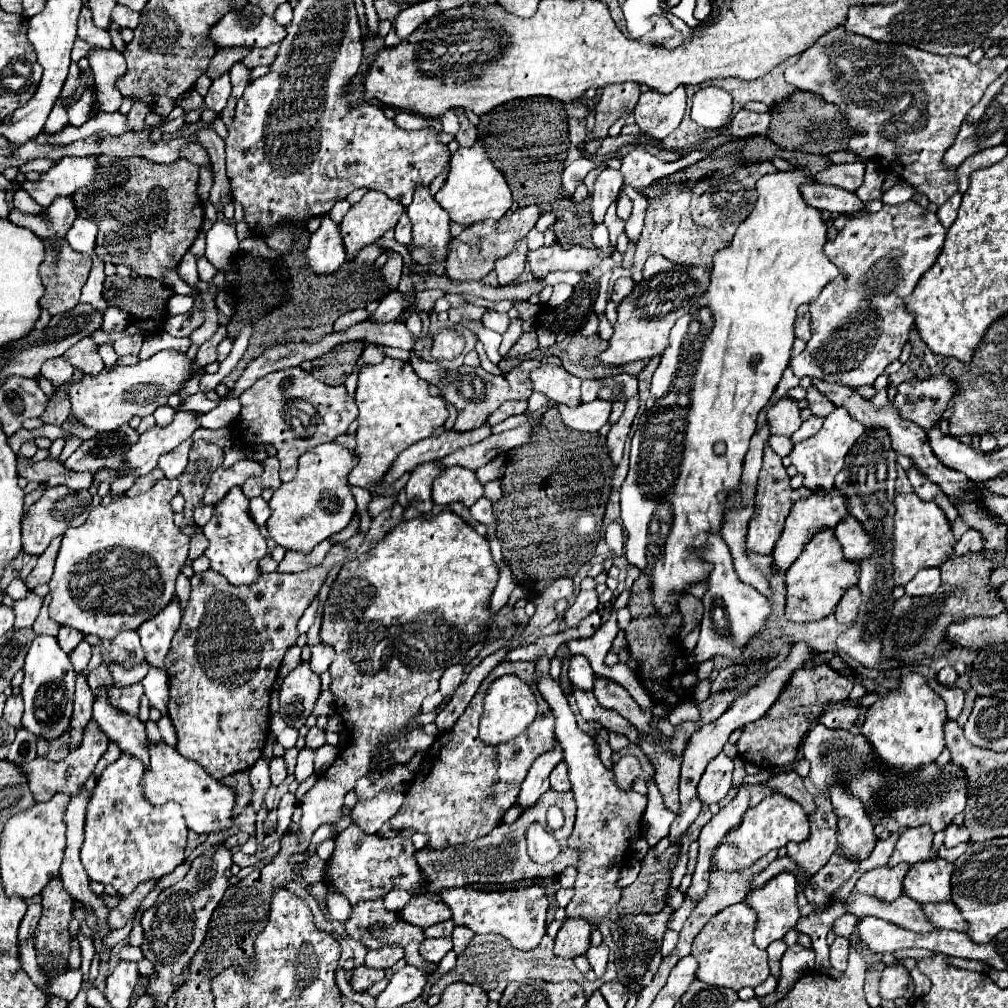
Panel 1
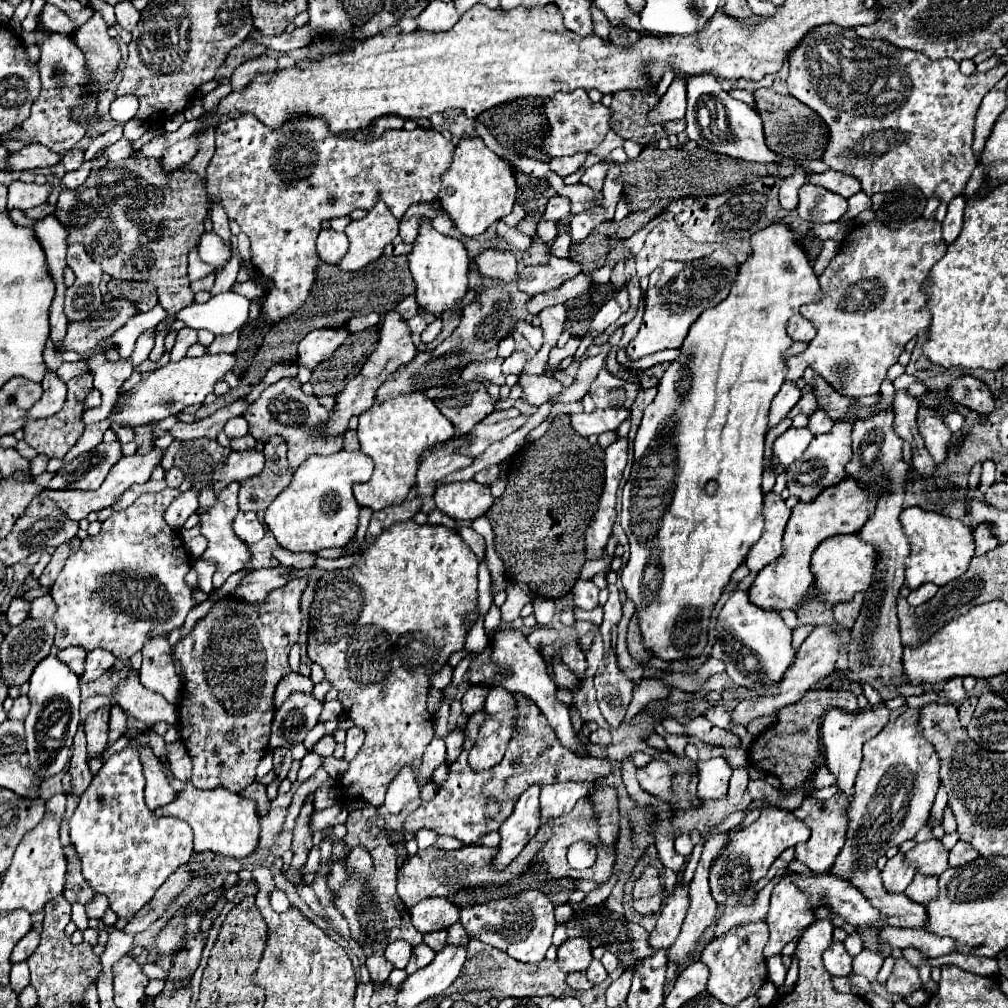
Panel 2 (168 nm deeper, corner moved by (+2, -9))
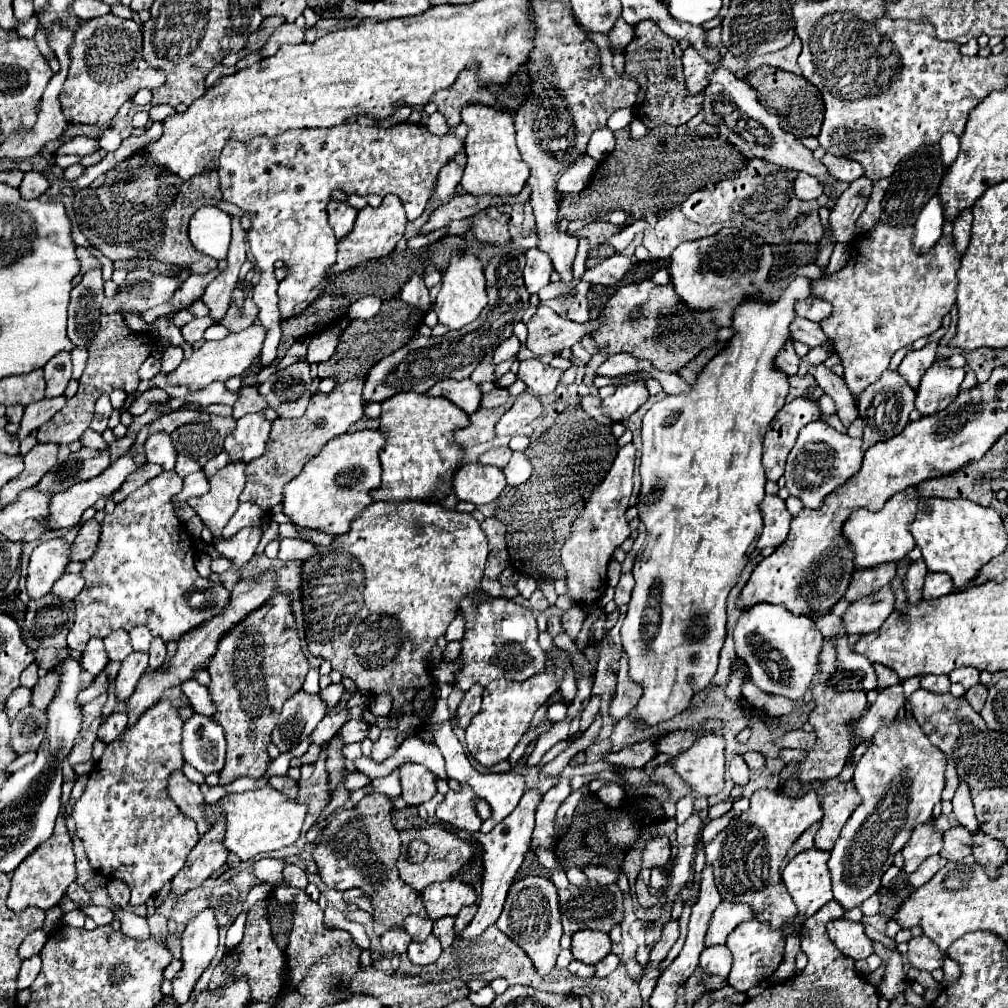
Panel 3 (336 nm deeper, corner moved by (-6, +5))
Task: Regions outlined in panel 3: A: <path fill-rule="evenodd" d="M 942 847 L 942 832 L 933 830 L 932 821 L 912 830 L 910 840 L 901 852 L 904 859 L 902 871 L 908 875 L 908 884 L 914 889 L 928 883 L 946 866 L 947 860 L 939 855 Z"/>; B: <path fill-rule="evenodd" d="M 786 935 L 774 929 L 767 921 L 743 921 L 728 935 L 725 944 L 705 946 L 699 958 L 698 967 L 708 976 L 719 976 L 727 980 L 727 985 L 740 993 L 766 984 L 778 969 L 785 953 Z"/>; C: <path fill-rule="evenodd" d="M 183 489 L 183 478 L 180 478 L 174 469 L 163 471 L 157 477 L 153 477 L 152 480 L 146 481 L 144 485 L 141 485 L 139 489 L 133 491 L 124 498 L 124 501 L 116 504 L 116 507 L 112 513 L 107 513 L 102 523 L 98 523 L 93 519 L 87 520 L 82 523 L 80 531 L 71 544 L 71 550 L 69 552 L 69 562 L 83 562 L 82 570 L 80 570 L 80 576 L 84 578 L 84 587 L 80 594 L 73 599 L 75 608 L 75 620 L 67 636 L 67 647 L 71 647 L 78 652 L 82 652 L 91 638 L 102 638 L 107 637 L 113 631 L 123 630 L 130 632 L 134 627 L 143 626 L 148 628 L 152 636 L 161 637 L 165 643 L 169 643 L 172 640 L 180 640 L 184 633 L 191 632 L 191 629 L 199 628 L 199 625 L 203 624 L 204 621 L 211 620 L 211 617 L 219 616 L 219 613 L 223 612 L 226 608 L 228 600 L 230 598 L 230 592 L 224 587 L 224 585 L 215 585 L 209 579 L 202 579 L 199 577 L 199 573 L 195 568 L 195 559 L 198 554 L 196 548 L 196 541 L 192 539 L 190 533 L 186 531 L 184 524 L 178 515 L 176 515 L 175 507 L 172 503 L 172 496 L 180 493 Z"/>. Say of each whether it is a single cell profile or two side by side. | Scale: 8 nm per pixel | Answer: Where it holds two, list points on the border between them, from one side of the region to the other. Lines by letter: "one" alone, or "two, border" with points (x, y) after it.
A: two, border (938, 854), (928, 856), (908, 875)
B: two, border (725, 944), (724, 946), (731, 954), (732, 960), (727, 979)
C: two, border (101, 524), (97, 543), (91, 555), (82, 561)

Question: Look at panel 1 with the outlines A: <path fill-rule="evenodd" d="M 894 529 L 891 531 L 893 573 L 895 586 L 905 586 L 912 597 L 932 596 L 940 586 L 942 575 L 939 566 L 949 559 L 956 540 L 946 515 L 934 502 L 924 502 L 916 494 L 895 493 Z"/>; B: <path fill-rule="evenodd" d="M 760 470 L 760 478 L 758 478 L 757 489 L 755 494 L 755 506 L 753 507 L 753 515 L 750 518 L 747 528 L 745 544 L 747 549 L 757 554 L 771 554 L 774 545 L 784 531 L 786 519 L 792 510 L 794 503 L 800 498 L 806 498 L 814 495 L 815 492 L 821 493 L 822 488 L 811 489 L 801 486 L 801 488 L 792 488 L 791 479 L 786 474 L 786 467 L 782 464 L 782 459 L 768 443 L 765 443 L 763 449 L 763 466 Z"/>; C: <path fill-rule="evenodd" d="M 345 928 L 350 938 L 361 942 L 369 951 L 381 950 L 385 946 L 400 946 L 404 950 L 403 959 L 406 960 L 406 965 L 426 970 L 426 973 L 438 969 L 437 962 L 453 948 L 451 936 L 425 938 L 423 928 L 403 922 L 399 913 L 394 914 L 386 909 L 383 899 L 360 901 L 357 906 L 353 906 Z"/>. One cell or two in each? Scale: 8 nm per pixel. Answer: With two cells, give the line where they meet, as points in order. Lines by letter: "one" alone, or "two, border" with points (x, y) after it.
A: two, border (938, 567), (923, 567), (905, 586)
B: one
C: two, border (425, 938), (419, 945), (419, 953), (425, 959), (435, 964)

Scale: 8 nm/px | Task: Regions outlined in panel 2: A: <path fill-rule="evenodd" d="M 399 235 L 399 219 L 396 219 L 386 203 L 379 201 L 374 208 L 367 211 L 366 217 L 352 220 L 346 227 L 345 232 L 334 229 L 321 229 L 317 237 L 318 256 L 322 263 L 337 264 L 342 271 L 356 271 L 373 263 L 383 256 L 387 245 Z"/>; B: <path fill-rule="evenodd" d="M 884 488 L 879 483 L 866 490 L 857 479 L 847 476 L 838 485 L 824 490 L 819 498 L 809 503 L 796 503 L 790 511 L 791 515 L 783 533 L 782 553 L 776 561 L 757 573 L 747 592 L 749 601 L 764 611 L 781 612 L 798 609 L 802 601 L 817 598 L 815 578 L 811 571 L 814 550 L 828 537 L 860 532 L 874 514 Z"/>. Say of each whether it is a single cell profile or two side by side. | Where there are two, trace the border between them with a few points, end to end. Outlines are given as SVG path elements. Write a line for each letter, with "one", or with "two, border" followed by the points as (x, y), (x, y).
A: two, border (345, 231), (348, 248), (336, 263)
B: one

